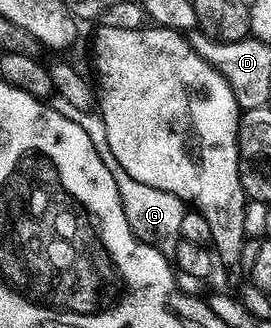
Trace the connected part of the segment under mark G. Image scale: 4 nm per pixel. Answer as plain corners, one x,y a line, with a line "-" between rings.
58,95
52,98
51,106
57,113
79,125
87,137
90,138
95,153
98,153
99,157
102,158
103,165
106,166
113,179
115,179
120,203
123,205
124,216
127,217
128,224
131,225
131,229
136,233
138,239
143,240
145,243
159,245
162,244
161,241
165,241
171,236
171,238
174,238
181,230
182,219
187,210
182,199
175,197
174,194
165,193
161,189
154,189
151,185
145,185
137,181
123,169
119,161
116,160
111,145
108,144
106,125
103,124
102,117
98,112
78,109
71,101
67,101
66,98

